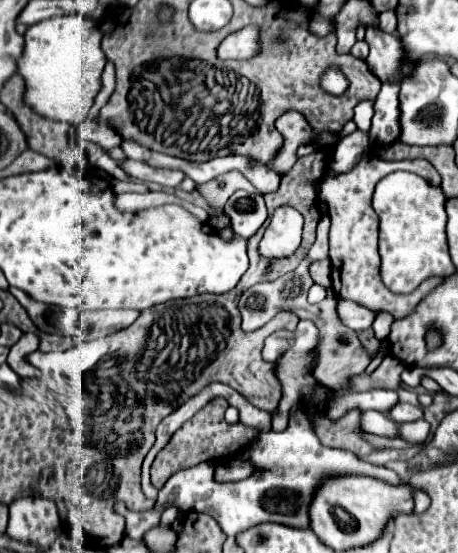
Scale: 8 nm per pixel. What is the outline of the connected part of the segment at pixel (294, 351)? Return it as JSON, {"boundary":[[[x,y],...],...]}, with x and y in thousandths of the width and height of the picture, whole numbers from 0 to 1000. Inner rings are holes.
{"boundary":[[[653,580],[648,584],[648,599],[644,602],[622,602],[622,599],[605,599],[596,602],[583,617],[579,617],[579,653],[596,653],[596,649],[614,649],[614,664],[605,664],[605,678],[614,678],[614,696],[622,700],[622,714],[605,736],[605,743],[596,747],[596,779],[622,779],[627,772],[627,754],[640,732],[653,729],[653,707],[657,700],[670,700],[675,693],[683,693],[679,678],[675,685],[666,685],[666,649],[657,649],[657,642],[670,642],[670,635],[692,635],[697,631],[697,613],[692,613],[692,591],[679,580]]]}

